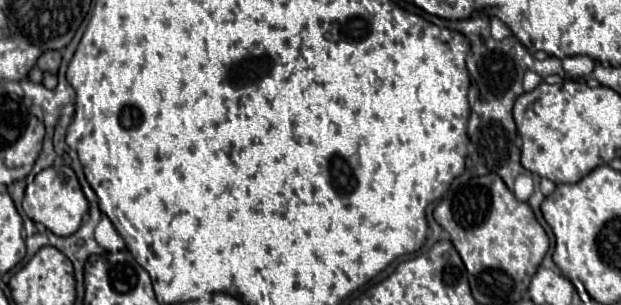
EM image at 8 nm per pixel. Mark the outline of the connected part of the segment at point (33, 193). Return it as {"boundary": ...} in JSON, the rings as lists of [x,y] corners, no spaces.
{"boundary":[[[48,166],[36,174],[32,184],[28,184],[22,208],[28,218],[44,224],[56,236],[72,236],[88,212],[88,200],[82,194],[78,178],[70,166]]]}

